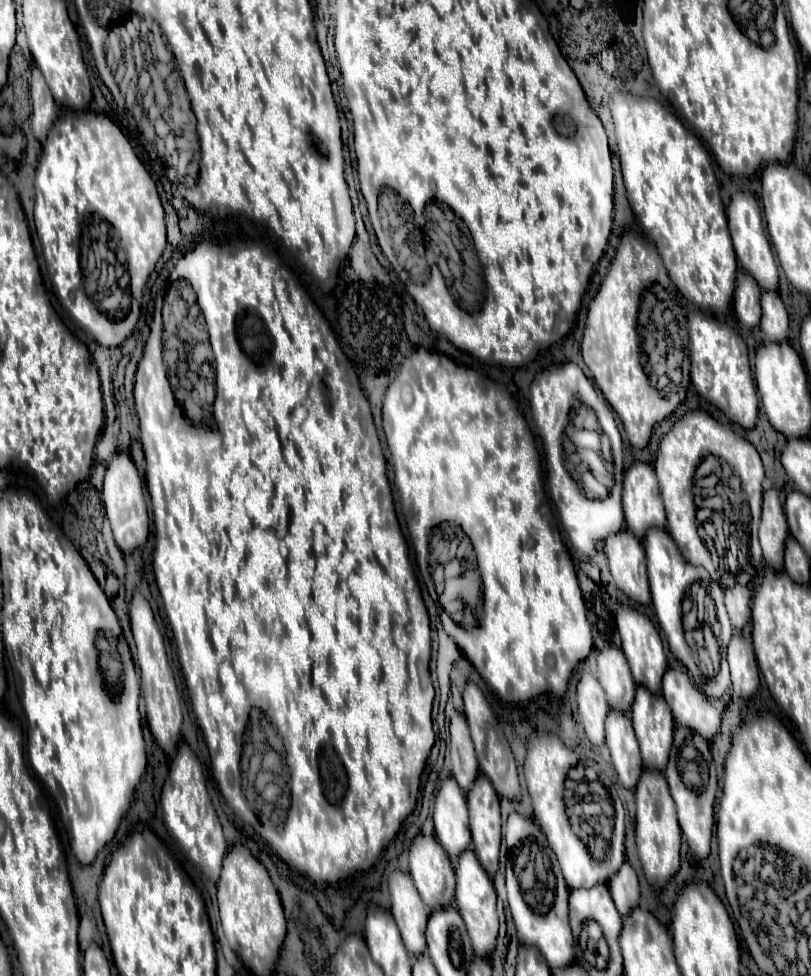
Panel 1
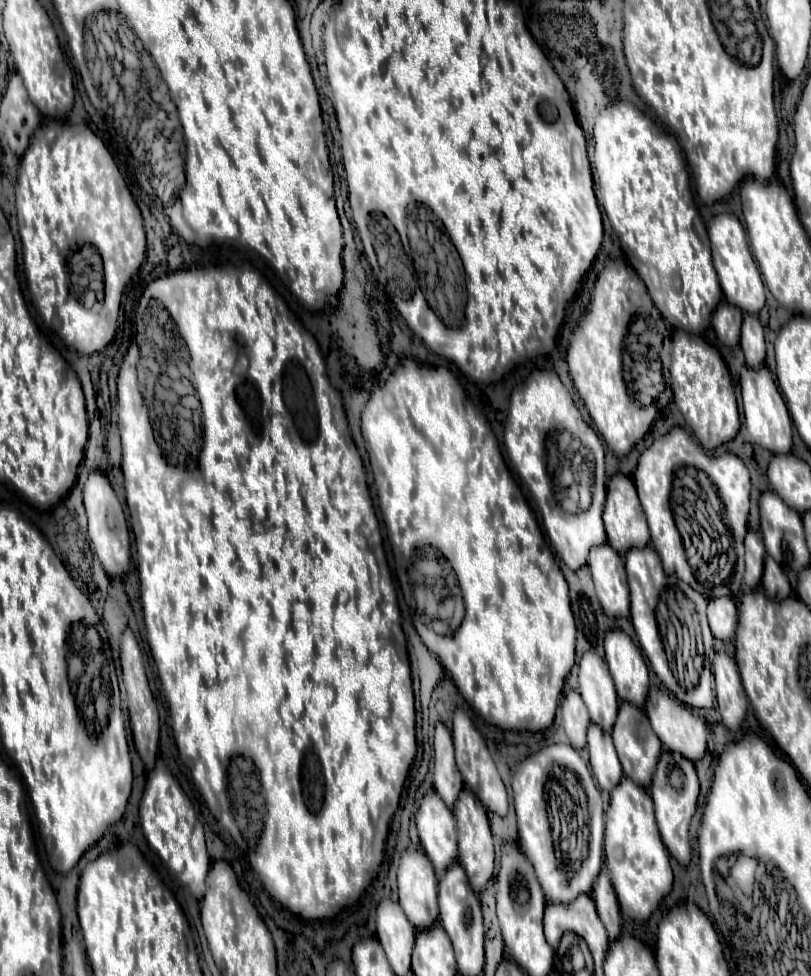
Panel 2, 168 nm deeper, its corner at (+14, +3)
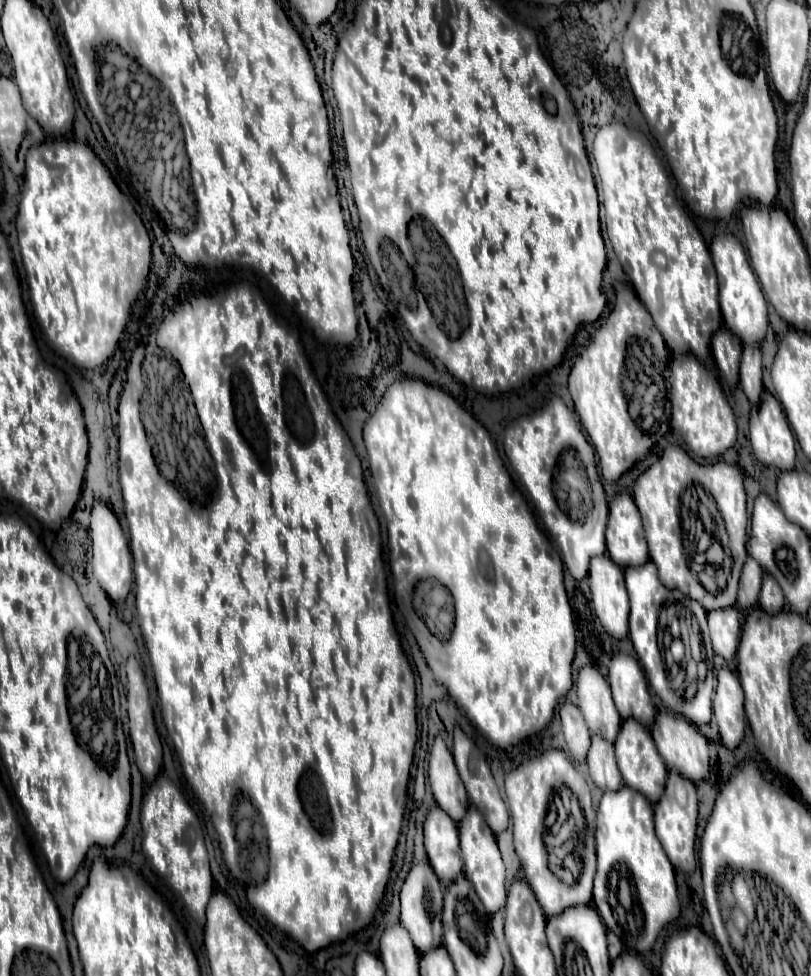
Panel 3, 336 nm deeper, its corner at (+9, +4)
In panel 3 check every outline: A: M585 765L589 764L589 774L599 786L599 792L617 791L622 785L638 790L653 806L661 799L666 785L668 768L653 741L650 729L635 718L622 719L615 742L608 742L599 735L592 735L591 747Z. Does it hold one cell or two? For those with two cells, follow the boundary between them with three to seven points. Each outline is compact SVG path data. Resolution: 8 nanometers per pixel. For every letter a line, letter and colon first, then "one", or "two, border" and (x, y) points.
A: two, border (614, 742), (614, 756), (624, 784)

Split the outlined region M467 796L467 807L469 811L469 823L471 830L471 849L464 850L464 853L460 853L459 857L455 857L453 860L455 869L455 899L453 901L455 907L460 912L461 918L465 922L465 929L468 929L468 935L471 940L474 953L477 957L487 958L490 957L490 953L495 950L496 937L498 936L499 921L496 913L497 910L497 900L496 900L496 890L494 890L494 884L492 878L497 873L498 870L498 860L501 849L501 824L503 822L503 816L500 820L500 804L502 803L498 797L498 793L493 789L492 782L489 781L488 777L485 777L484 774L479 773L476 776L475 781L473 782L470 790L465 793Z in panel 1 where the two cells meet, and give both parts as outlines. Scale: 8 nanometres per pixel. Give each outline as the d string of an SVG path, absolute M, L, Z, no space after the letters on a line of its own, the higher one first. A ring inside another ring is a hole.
M482 773L476 776L465 796L467 796L473 853L476 854L488 876L493 878L499 868L503 816L500 820L498 802L502 802L493 789L492 782Z
M472 848L464 850L464 853L460 853L459 857L455 857L453 862L456 881L453 903L465 922L465 929L468 929L475 955L482 958L490 957L490 953L495 950L496 937L499 933L499 921L496 913L497 896L494 884L492 884L493 880L478 861Z

